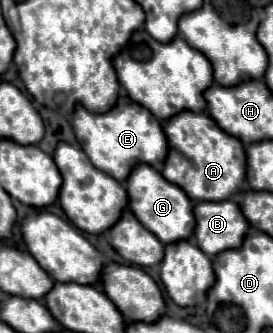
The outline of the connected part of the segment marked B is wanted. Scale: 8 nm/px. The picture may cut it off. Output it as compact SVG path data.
M234 200L220 202L198 202L194 206L196 214L196 242L202 252L216 256L218 252L240 248L242 240L250 228L244 218L240 204Z

